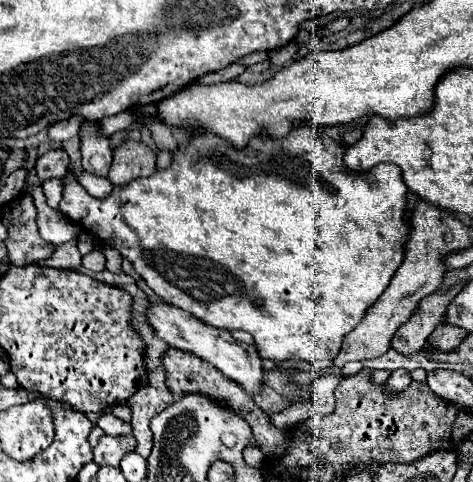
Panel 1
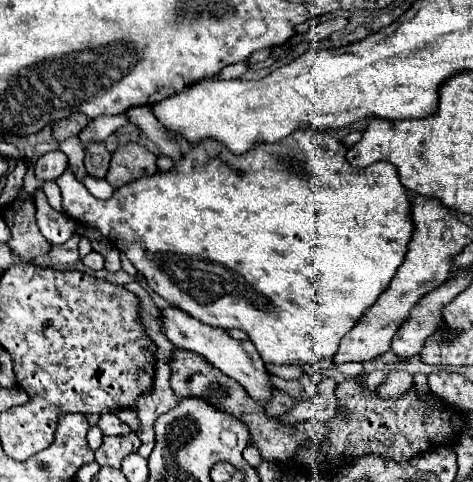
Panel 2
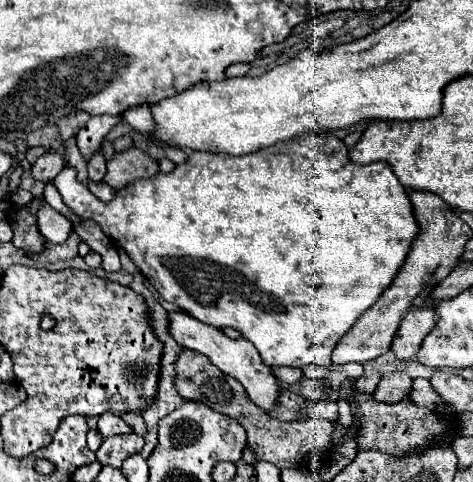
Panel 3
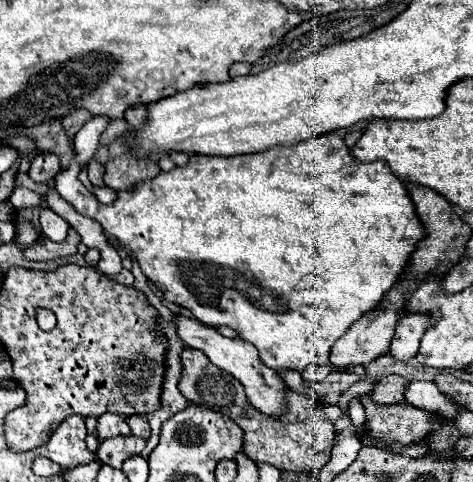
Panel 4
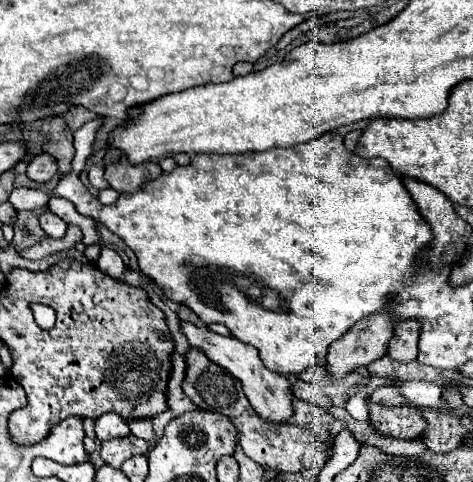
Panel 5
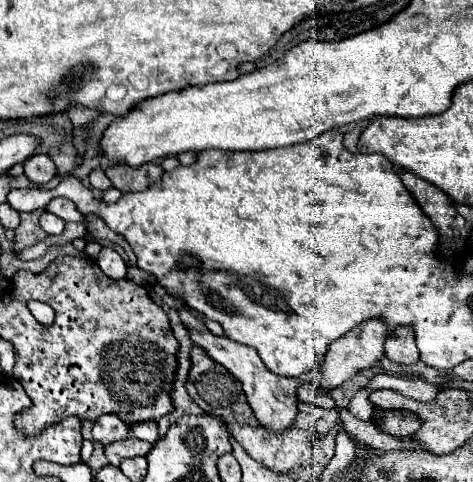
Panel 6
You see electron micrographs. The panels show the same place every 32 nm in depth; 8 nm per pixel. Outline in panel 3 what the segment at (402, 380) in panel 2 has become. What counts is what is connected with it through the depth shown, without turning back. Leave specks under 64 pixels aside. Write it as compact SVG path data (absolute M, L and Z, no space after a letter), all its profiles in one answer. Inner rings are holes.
M390 372L378 382L374 390L374 400L378 402L400 402L410 392L412 380L404 372Z

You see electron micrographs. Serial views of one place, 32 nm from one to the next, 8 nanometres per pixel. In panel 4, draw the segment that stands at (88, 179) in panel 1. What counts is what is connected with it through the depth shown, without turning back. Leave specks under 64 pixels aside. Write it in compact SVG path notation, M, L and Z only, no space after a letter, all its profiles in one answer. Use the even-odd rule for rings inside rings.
M108 186L94 188L93 193L102 204L110 204L117 198L117 192Z

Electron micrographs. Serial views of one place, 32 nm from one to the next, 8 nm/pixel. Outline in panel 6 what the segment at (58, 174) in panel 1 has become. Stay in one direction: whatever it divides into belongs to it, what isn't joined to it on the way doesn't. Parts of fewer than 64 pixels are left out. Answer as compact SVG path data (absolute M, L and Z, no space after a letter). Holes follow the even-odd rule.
M46 154L30 156L24 162L24 176L34 184L46 184L48 180L54 178L54 174L56 174L56 166Z

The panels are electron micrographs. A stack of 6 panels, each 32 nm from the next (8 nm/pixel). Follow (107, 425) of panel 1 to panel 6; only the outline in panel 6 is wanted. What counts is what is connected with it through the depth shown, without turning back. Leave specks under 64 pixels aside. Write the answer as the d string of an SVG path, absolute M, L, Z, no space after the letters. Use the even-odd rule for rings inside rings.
M112 414L100 416L92 428L94 442L100 442L102 446L108 446L116 440L124 440L128 434L130 434L130 428L118 416L112 416Z

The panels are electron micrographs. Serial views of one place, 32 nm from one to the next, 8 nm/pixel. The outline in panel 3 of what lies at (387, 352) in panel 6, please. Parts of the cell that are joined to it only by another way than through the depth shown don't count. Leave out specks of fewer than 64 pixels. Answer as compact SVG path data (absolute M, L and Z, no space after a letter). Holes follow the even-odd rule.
M410 308L406 316L402 316L396 336L392 340L392 352L398 360L412 360L420 350L420 340L428 334L428 328L436 324L436 312L430 308Z

